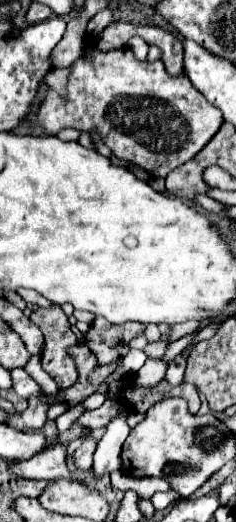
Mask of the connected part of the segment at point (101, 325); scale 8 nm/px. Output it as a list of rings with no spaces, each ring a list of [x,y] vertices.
[[[96,317],[90,331],[84,335],[86,345],[94,351],[94,355],[98,357],[98,353],[102,357],[110,357],[108,351],[114,351],[118,355],[116,363],[120,365],[120,359],[128,353],[128,343],[132,341],[132,337],[144,333],[144,325],[142,323],[126,323],[126,325],[108,325],[106,319]]]

